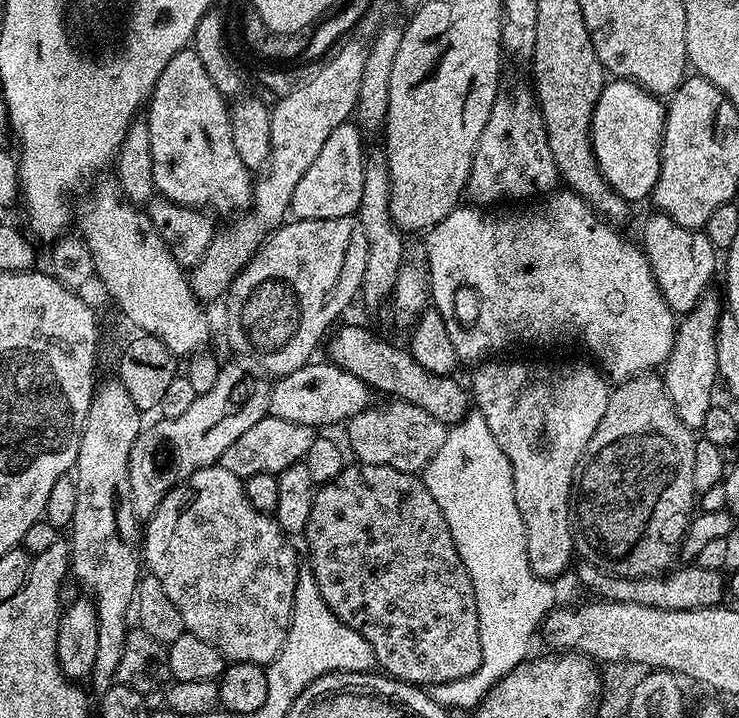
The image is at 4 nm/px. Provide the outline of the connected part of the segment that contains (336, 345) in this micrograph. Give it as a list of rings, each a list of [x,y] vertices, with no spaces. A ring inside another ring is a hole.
[[[341,323],[326,340],[326,348],[328,344],[327,359],[331,363],[344,368],[355,378],[361,379],[370,389],[385,392],[388,395],[385,397],[402,400],[406,404],[413,404],[426,410],[426,414],[430,414],[446,426],[459,425],[463,421],[460,419],[464,415],[466,415],[465,417],[469,415],[469,393],[466,391],[465,385],[463,388],[456,378],[434,374],[430,370],[426,370],[426,366],[418,366],[418,362],[407,347],[395,348],[394,345],[379,340],[378,337],[364,328],[359,328],[356,324],[343,324]]]

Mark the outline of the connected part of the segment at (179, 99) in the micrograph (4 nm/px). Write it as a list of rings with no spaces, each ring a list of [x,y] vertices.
[[[192,46],[183,48],[178,54],[174,54],[174,58],[170,58],[170,62],[166,62],[166,70],[162,70],[162,78],[158,78],[152,91],[152,99],[146,105],[147,112],[150,154],[154,154],[155,191],[163,199],[184,204],[188,208],[221,212],[224,216],[229,215],[228,217],[251,205],[254,176],[248,171],[242,158],[238,158],[238,150],[234,150],[229,105],[224,95],[206,76],[205,67]]]

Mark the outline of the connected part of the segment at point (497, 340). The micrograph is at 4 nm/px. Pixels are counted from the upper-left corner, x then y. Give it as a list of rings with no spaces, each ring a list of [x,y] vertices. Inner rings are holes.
[[[571,190],[560,191],[553,191],[547,199],[537,199],[532,202],[537,202],[537,204],[532,204],[529,208],[522,209],[521,212],[508,212],[505,216],[495,216],[492,210],[485,210],[480,206],[467,206],[468,208],[458,206],[453,212],[446,214],[446,218],[442,218],[442,222],[427,229],[423,239],[425,238],[424,252],[428,255],[426,267],[430,285],[430,300],[434,305],[434,311],[442,314],[442,322],[446,322],[446,334],[450,334],[450,342],[454,342],[457,361],[483,361],[487,357],[484,356],[487,352],[500,354],[507,344],[516,344],[519,340],[524,344],[552,344],[555,340],[566,339],[567,336],[577,336],[592,351],[593,358],[597,360],[595,363],[598,365],[599,371],[609,381],[623,382],[633,376],[648,374],[659,369],[667,360],[672,349],[678,320],[674,313],[668,309],[668,303],[664,301],[658,290],[656,280],[648,265],[648,259],[644,256],[643,247],[636,245],[635,248],[626,237],[619,236],[612,229],[615,227],[609,221],[601,218],[596,209],[586,203],[578,193]]]

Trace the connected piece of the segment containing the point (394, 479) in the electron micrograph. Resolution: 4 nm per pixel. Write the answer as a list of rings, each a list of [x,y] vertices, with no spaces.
[[[359,462],[349,463],[330,482],[319,485],[316,488],[316,497],[310,506],[310,518],[306,522],[302,533],[302,540],[308,543],[307,567],[312,569],[314,582],[318,586],[318,594],[330,606],[330,610],[350,630],[362,634],[366,642],[370,642],[370,650],[374,650],[376,664],[379,665],[387,675],[404,681],[405,684],[417,686],[431,686],[434,684],[449,684],[458,678],[472,676],[474,670],[482,662],[482,642],[478,634],[478,606],[474,598],[474,586],[458,550],[454,546],[454,538],[448,529],[446,518],[442,518],[442,510],[438,510],[438,502],[426,490],[423,479],[419,475],[402,470],[394,470],[390,466],[374,466],[373,464],[361,464]]]

